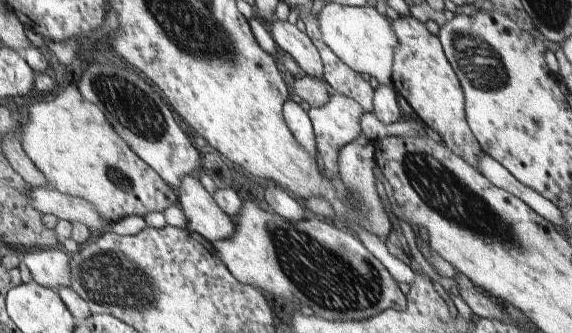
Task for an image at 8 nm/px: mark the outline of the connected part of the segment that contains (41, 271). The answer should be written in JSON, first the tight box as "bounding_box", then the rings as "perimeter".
{"bounding_box":[23,248,70,290],"perimeter":[[[53,248],[29,249],[29,253],[23,255],[23,263],[27,265],[33,281],[52,290],[70,285],[70,257]]]}

